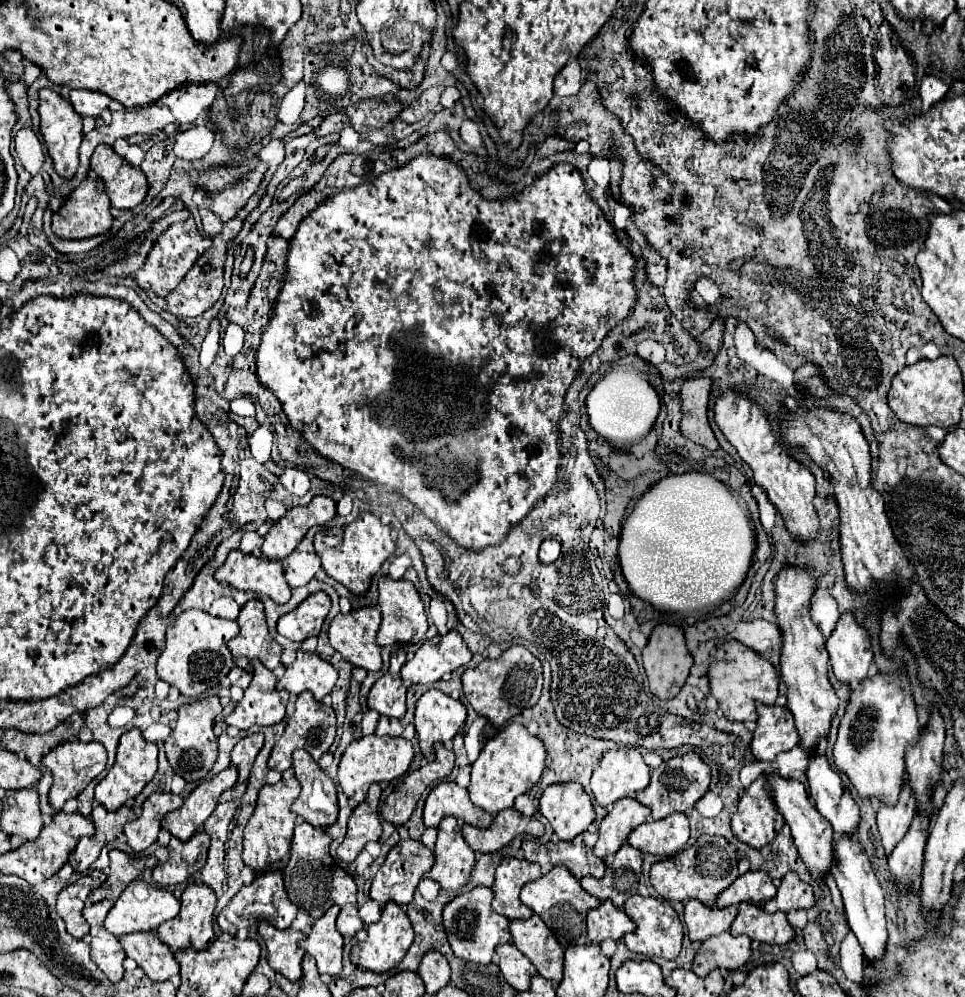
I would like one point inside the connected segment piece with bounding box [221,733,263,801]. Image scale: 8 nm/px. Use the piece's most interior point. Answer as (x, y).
(244, 753)

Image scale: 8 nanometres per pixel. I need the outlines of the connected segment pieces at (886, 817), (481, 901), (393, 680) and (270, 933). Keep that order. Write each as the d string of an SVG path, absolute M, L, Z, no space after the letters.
M905 779L897 805L891 807L881 803L877 809L877 827L887 853L891 853L893 845L899 843L903 833L907 833L907 825L911 825L911 817L915 817L915 811L917 811L915 795L913 789L909 787L909 781Z
M475 887L467 893L457 895L451 903L445 905L443 909L443 925L451 943L451 949L457 957L465 959L465 961L473 961L473 963L481 963L481 965L489 965L493 959L493 949L501 943L509 943L511 941L511 933L509 933L509 919L505 919L503 915L495 913L491 907L493 901L493 891L489 887Z
M395 651L391 655L389 671L381 679L377 679L369 691L367 705L369 709L375 709L379 715L397 717L397 719L405 715L407 687L403 685L399 675L399 669L403 667L403 663L405 663L405 651Z
M267 921L259 923L259 935L265 941L267 947L267 961L273 971L281 973L289 981L299 981L301 977L301 959L305 955L303 949L299 949L297 941L303 939L303 935L295 929L275 929Z

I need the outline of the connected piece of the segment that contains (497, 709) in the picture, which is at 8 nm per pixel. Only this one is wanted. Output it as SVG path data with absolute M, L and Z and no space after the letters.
M513 645L497 659L485 659L473 669L465 669L463 693L473 709L487 717L495 727L503 727L511 717L519 715L525 707L533 707L541 695L543 671L541 661L531 655L523 645Z

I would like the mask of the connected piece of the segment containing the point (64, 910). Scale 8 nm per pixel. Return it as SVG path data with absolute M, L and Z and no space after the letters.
M77 883L61 889L57 895L57 913L61 915L61 919L67 925L67 931L75 939L83 939L89 933L89 923L81 915L89 893L91 887L87 883Z

